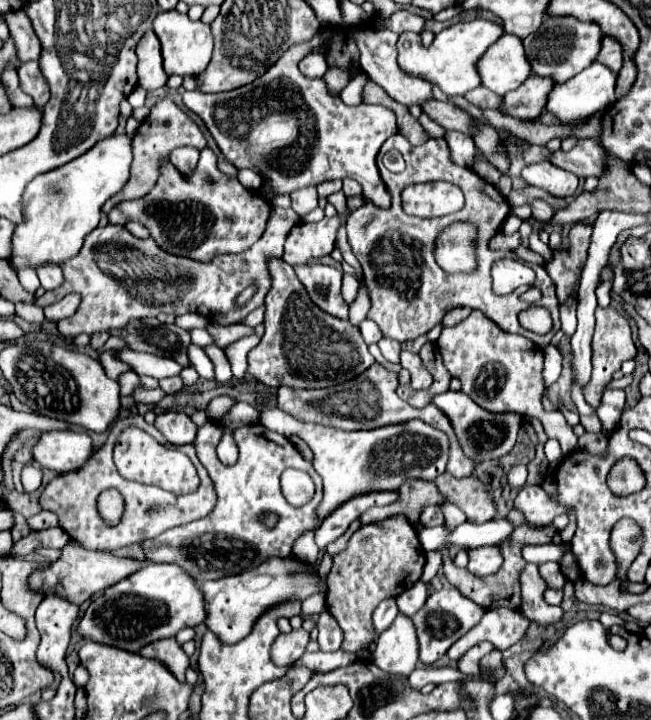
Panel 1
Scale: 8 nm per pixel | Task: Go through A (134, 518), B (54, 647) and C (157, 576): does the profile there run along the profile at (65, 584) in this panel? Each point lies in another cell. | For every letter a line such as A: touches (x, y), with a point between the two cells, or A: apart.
A: touches (89, 548)
B: touches (62, 597)
C: touches (118, 582)

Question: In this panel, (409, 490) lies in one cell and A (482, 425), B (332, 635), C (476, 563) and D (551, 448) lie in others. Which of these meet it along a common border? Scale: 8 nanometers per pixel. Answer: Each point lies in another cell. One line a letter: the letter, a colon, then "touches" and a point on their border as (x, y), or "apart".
A: apart
B: apart
C: apart
D: apart

